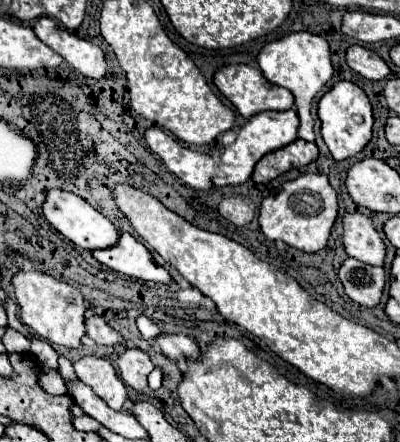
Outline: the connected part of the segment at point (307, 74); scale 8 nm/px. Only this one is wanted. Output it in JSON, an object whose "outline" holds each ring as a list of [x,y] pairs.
{"outline":[[[307,31],[291,33],[279,41],[273,41],[261,49],[257,55],[259,69],[263,77],[279,87],[285,87],[293,93],[295,97],[295,111],[299,115],[299,137],[305,141],[315,141],[313,133],[313,117],[311,117],[311,103],[317,91],[331,79],[333,75],[333,65],[331,65],[331,53],[329,45],[323,37],[311,35]]]}

